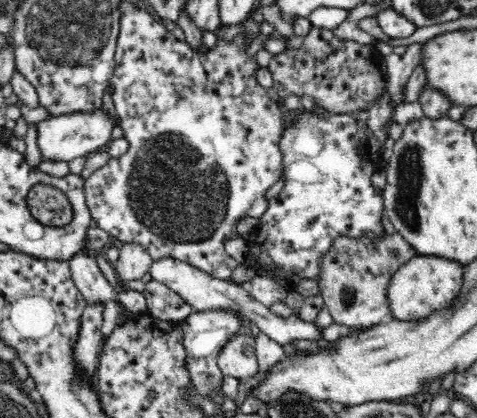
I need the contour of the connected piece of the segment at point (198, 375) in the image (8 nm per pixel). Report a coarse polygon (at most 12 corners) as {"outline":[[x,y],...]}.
{"outline":[[194,312],[177,323],[190,381],[203,395],[221,388],[221,348],[242,319]]}

